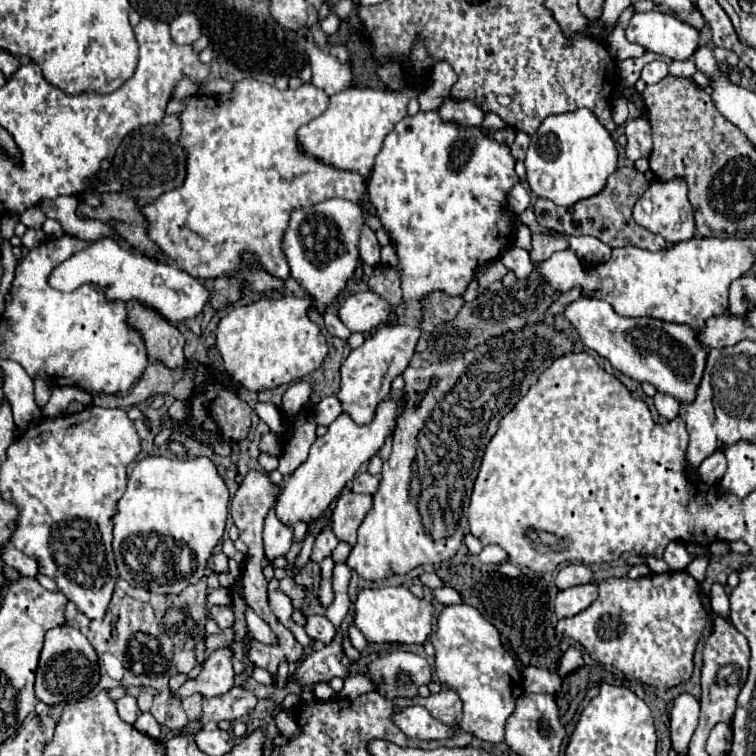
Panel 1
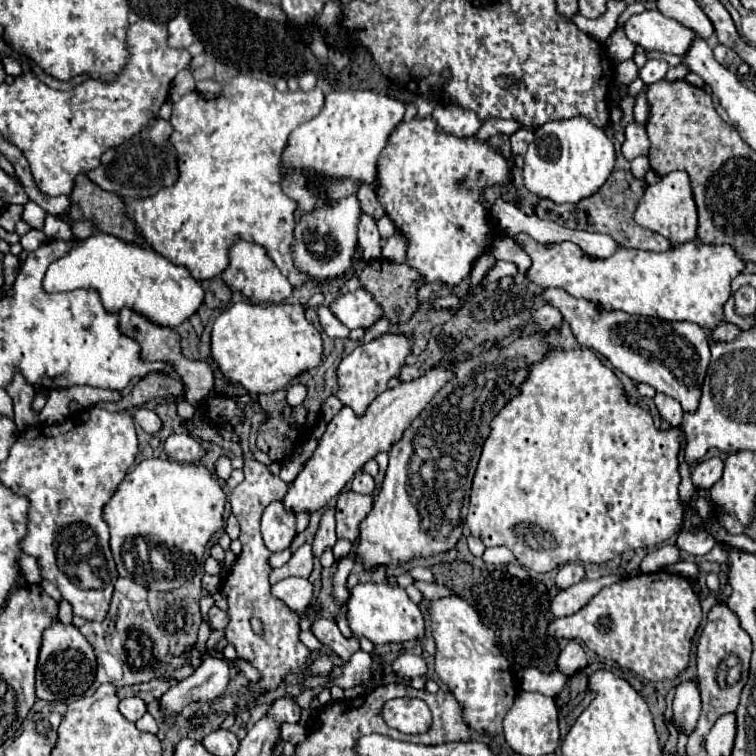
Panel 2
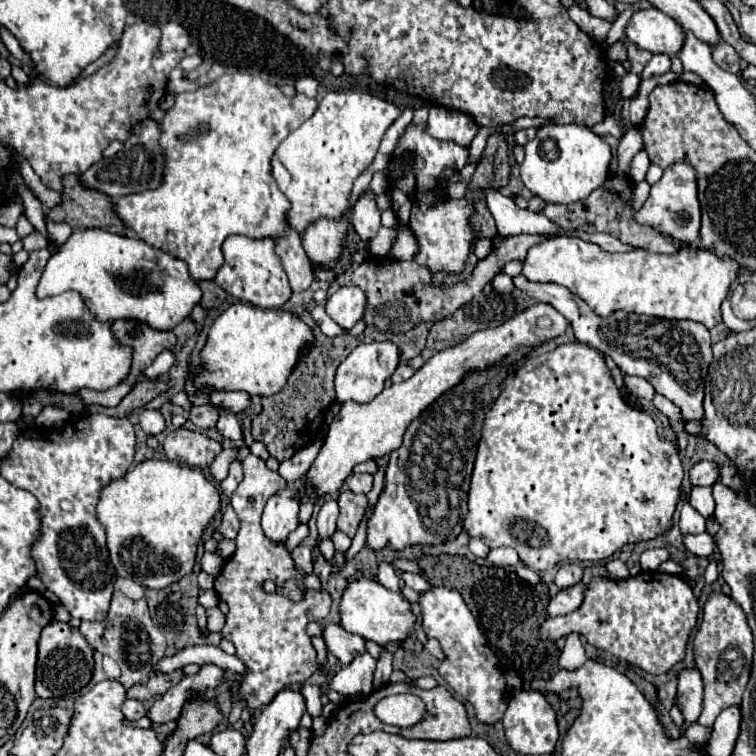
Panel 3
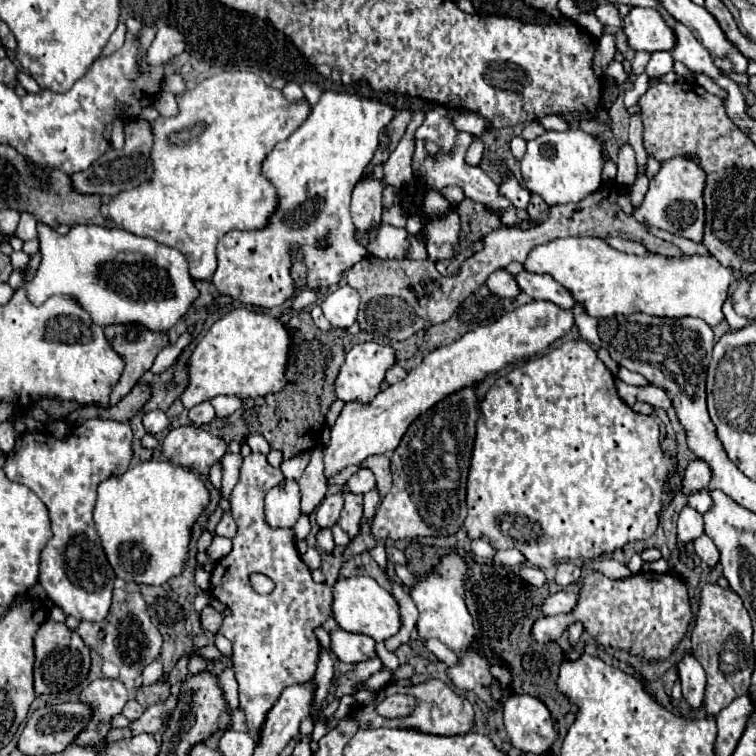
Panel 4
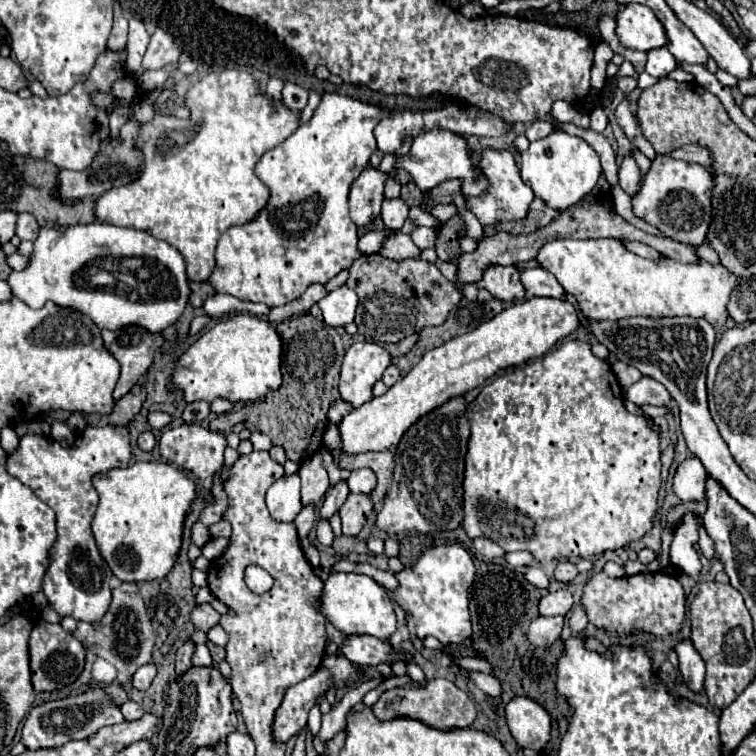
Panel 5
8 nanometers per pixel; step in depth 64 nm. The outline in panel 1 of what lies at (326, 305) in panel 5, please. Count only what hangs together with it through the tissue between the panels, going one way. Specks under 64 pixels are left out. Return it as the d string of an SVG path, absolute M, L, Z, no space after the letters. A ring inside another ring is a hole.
M356 292L342 300L338 318L350 328L350 332L372 332L376 326L386 322L390 306L374 292Z

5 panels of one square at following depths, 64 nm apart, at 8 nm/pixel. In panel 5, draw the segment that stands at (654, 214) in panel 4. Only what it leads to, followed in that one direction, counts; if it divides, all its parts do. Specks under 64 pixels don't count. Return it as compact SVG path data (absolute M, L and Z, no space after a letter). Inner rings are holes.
M656 154L648 174L642 180L640 192L632 196L634 214L648 224L656 226L664 236L700 246L706 242L706 234L712 220L712 174L700 164L674 160L672 156Z

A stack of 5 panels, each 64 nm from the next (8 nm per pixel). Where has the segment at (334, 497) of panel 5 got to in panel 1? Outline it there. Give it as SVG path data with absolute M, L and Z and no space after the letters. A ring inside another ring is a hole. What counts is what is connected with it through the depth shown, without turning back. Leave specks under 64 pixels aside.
M332 526L322 528L322 532L320 532L320 534L316 536L316 540L314 540L312 560L314 560L314 562L322 562L326 556L332 554L332 550L336 548L336 544L338 544L338 540L336 540L336 536L334 536L334 532L332 532Z

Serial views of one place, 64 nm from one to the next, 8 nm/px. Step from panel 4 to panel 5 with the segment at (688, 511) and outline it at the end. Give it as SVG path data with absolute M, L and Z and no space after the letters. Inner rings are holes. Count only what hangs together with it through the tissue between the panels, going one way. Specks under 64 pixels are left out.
M686 514L674 532L674 540L670 544L670 560L674 566L678 566L688 576L698 576L702 570L700 552L696 550L696 544L698 544L698 520L694 518L694 514Z

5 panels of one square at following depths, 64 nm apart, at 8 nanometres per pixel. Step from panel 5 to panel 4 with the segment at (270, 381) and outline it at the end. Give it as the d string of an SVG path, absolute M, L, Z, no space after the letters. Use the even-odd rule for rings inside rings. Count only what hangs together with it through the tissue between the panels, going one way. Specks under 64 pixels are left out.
M234 306L226 316L212 324L206 336L194 348L186 372L188 388L180 400L192 408L218 394L246 398L260 398L280 392L284 388L284 370L290 350L290 330L278 318L258 312L250 306Z

